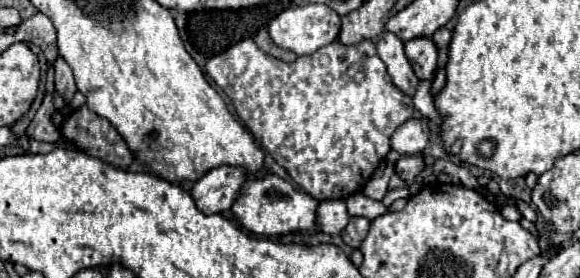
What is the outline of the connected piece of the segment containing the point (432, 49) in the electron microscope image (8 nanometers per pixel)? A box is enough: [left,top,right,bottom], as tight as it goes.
[404,37,438,81]

